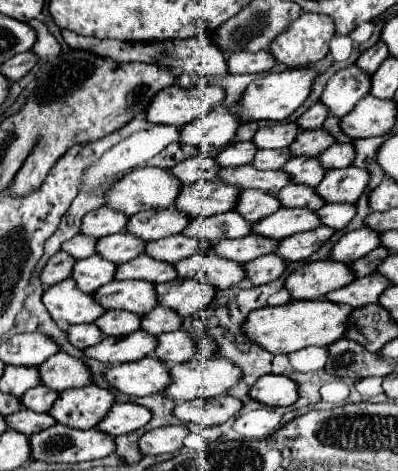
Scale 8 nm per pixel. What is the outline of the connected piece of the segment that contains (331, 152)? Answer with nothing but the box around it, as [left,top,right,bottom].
[317,143,353,169]

